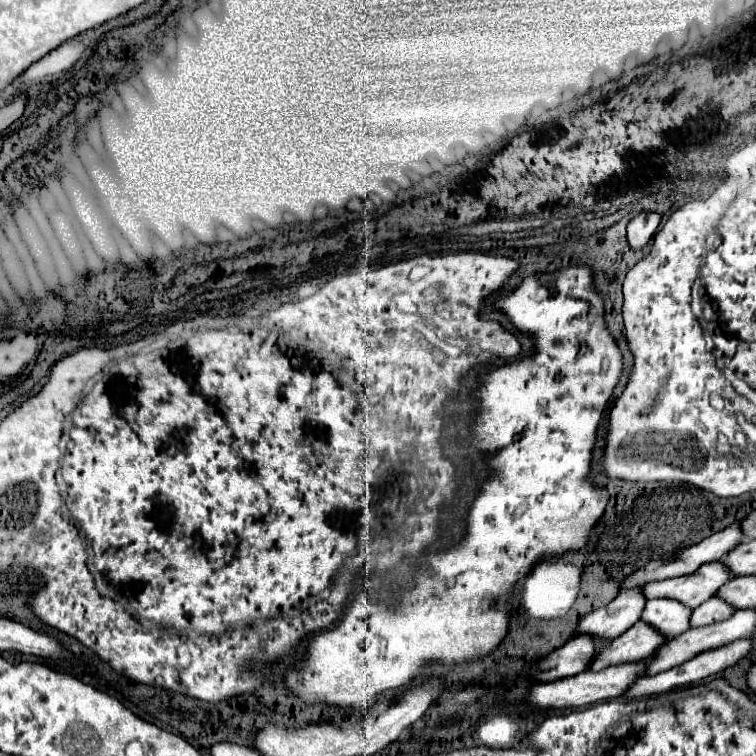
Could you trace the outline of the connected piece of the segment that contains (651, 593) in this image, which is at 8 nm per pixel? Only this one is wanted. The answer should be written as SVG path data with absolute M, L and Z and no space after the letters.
M714 561L702 565L696 573L648 583L644 587L644 595L648 599L658 599L658 597L678 599L694 609L704 601L708 601L710 597L714 597L718 589L726 585L726 581L730 579L734 579L734 575L726 569L726 565L722 561Z

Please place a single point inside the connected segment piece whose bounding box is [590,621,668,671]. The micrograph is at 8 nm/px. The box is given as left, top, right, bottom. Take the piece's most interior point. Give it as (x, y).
(638, 642)

